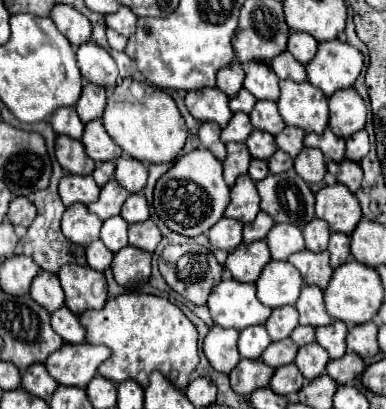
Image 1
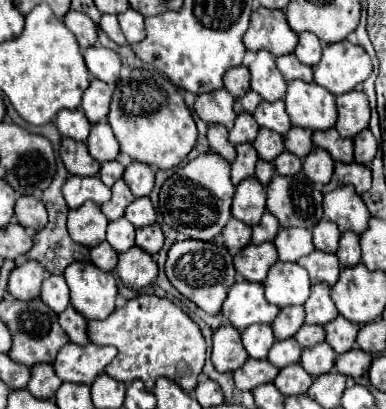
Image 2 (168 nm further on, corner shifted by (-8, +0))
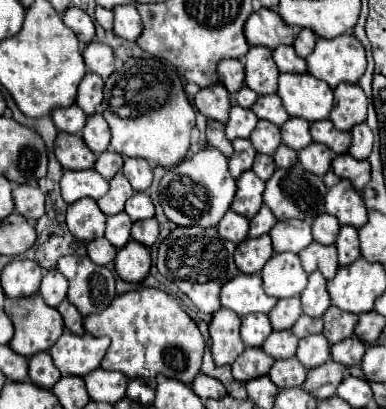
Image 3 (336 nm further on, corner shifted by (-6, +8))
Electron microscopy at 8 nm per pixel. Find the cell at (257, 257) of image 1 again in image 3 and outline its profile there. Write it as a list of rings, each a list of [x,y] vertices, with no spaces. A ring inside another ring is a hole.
[[[264,234],[260,238],[246,238],[236,246],[234,262],[244,274],[260,274],[264,264],[272,258],[272,242],[270,236]]]

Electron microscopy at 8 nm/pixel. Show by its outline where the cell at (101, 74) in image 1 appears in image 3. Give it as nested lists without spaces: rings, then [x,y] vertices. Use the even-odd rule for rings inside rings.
[[[90,42],[86,44],[86,48],[82,50],[82,56],[86,60],[86,68],[102,78],[108,78],[114,72],[114,64],[116,64],[116,56],[112,52],[110,46],[102,44],[102,42]]]

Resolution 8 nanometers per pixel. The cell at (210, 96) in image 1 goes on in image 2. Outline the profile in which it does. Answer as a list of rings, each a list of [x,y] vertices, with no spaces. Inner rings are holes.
[[[226,88],[210,92],[210,94],[198,94],[194,102],[196,114],[208,122],[208,124],[224,124],[228,130],[234,126],[234,98],[228,94]]]

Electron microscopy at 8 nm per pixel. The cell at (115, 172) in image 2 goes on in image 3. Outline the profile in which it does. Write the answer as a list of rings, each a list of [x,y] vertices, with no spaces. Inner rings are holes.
[[[106,150],[106,152],[102,152],[102,154],[98,156],[94,168],[98,170],[98,174],[100,174],[104,180],[110,180],[118,170],[122,170],[122,164],[124,164],[124,158],[118,156],[118,152]]]

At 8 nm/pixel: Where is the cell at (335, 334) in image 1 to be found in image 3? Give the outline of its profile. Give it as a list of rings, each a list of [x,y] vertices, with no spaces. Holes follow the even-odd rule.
[[[330,306],[326,310],[326,314],[322,316],[322,320],[324,320],[324,336],[326,336],[326,340],[330,344],[334,344],[334,342],[340,342],[340,340],[354,334],[358,316],[350,314],[350,312],[342,312],[336,306]]]

